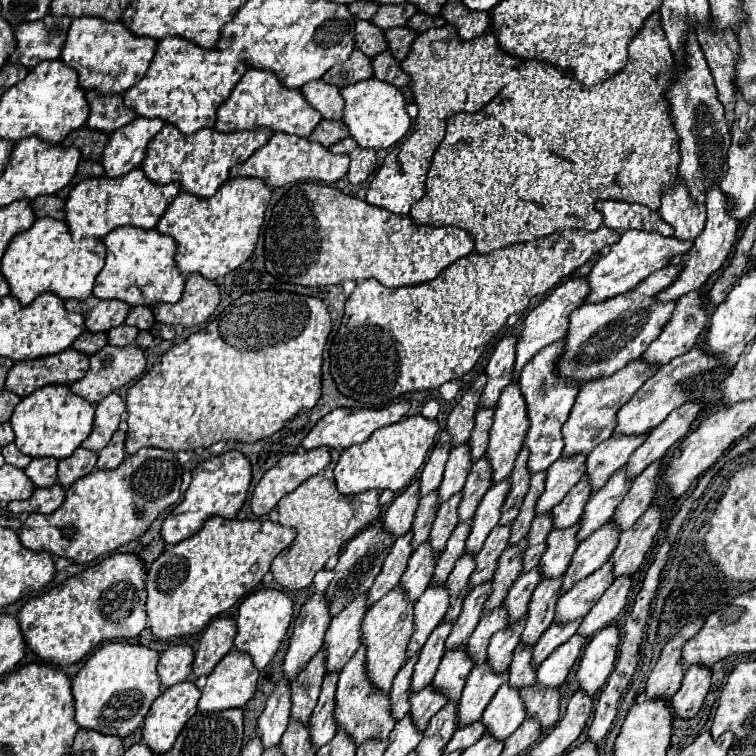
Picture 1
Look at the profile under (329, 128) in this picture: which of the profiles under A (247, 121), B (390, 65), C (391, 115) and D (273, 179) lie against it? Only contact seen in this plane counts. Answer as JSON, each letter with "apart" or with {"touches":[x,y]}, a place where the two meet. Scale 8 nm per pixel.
{"A":{"touches":[315,127]},"B":"apart","C":{"touches":[346,127]},"D":{"touches":[318,142]}}

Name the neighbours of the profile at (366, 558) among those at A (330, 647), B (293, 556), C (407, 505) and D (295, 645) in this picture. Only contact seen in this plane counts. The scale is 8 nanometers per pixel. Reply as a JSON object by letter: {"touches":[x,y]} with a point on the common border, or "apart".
{"A":{"touches":[350,603]},"B":{"touches":[355,535]},"C":{"touches":[385,531]},"D":{"touches":[326,606]}}

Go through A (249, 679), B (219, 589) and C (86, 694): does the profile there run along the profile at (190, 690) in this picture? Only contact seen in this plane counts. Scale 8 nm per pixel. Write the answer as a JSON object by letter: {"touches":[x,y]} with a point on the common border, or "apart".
{"A":{"touches":[198,700]},"B":"apart","C":{"touches":[150,707]}}

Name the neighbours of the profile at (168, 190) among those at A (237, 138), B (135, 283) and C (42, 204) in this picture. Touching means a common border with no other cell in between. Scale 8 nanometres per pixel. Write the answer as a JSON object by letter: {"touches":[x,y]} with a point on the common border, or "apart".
{"A":{"touches":[159,183]},"B":{"touches":[126,226]},"C":{"touches":[64,210]}}

